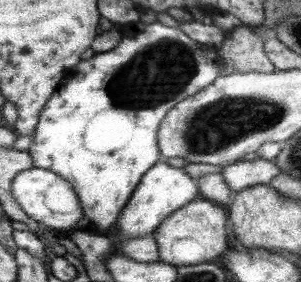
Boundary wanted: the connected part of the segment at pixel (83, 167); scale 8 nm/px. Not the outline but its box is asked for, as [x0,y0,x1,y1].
[28,21,220,235]

